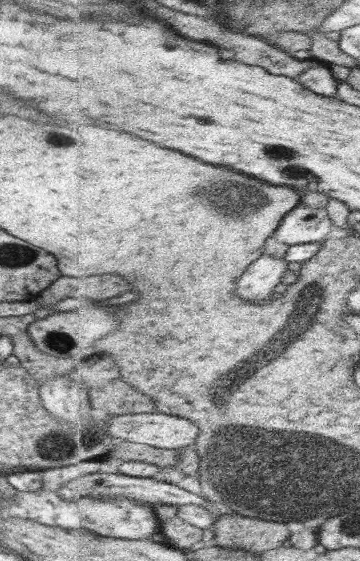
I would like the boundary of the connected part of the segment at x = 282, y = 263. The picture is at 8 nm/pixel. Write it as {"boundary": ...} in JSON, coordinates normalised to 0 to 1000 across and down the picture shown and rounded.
{"boundary":[[[733,455],[717,462],[672,494],[664,503],[667,528],[686,529],[689,535],[758,533],[769,522],[769,512],[786,504],[792,487],[803,483],[808,467],[792,460],[758,458],[758,455]]]}

